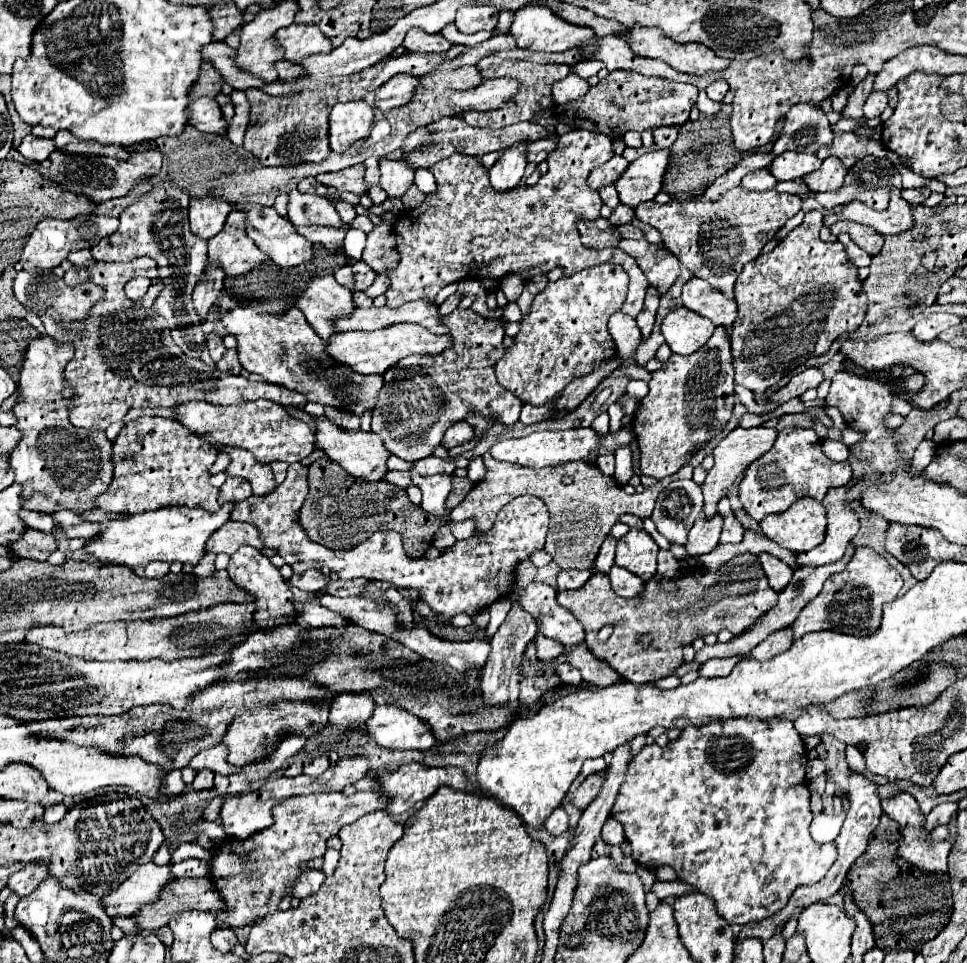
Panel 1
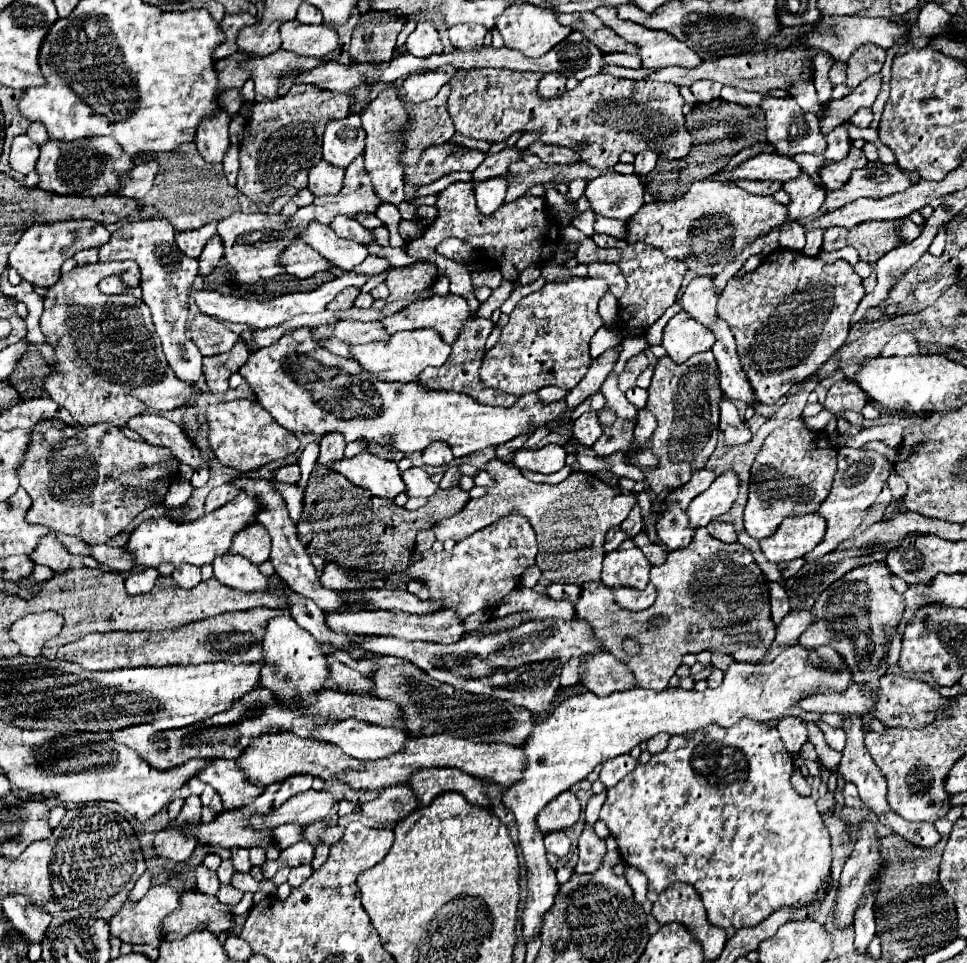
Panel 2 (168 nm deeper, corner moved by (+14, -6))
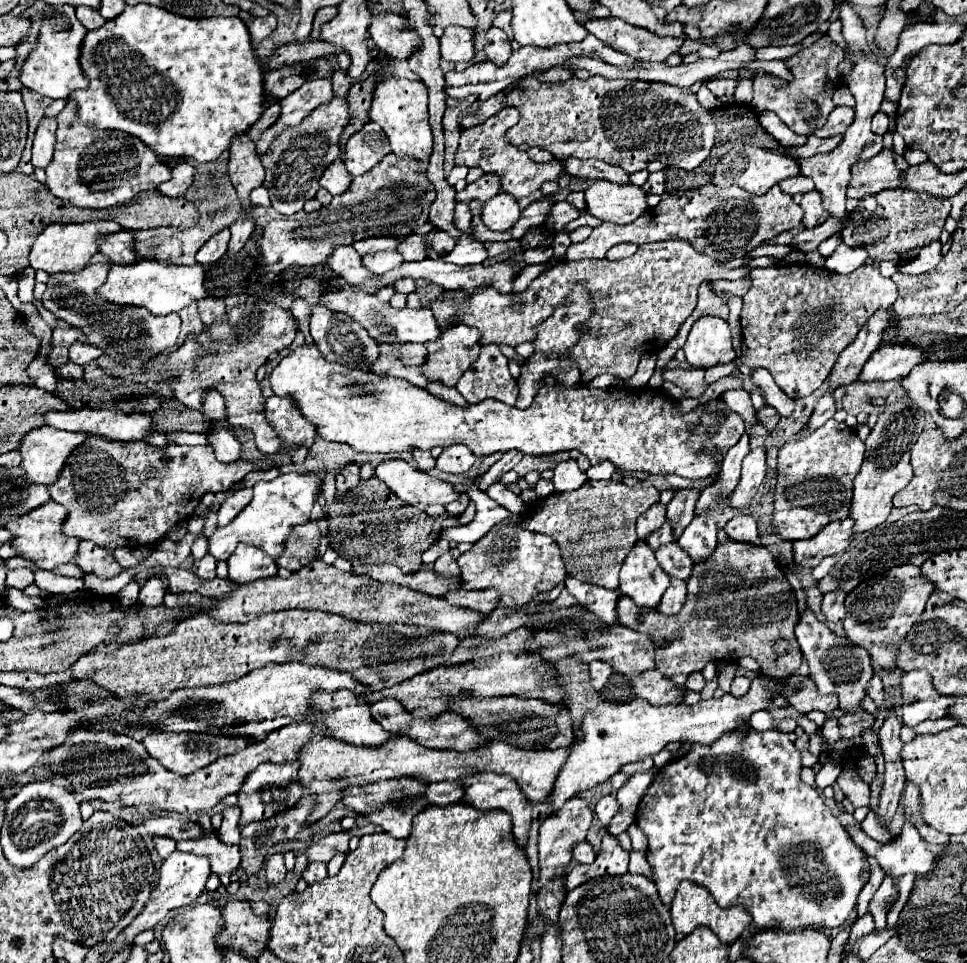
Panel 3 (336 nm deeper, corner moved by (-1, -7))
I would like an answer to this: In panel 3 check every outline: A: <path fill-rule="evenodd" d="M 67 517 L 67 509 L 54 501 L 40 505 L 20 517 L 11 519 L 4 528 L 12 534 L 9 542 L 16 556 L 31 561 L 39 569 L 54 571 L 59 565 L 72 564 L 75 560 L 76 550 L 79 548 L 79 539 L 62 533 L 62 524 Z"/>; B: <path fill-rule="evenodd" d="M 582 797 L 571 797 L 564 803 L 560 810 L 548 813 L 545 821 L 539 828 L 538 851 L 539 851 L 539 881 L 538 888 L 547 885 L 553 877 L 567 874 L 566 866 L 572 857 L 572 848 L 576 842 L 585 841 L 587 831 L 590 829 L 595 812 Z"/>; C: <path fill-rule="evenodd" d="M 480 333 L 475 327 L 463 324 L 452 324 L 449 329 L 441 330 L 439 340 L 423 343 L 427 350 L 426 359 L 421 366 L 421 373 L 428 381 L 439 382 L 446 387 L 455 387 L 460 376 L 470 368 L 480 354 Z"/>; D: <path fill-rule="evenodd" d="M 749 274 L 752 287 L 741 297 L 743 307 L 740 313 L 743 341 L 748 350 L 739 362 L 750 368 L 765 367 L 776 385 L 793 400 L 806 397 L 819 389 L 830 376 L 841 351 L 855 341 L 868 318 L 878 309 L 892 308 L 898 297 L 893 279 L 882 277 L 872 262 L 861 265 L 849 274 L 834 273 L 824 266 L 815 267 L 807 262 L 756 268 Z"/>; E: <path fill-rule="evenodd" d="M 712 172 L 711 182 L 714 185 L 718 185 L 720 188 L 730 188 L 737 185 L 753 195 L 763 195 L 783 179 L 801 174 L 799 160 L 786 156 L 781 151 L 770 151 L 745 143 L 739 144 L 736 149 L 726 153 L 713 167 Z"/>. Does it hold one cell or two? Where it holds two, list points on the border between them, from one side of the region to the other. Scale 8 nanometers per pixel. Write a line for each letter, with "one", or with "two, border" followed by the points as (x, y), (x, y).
A: one
B: one
C: one
D: one
E: one

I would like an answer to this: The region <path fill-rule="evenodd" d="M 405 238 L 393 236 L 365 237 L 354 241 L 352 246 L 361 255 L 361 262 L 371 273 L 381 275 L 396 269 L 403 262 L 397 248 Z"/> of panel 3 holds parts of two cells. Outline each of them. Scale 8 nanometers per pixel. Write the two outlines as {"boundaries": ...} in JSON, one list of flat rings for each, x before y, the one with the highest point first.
{"boundaries":[[[393,236,365,237,354,241,352,246,359,255,363,256,368,253,377,253,388,250,397,250,398,245,404,242,405,238]],[[388,250,363,255,361,262,365,269,371,270,371,273,381,275,399,267,403,258,397,250]]]}

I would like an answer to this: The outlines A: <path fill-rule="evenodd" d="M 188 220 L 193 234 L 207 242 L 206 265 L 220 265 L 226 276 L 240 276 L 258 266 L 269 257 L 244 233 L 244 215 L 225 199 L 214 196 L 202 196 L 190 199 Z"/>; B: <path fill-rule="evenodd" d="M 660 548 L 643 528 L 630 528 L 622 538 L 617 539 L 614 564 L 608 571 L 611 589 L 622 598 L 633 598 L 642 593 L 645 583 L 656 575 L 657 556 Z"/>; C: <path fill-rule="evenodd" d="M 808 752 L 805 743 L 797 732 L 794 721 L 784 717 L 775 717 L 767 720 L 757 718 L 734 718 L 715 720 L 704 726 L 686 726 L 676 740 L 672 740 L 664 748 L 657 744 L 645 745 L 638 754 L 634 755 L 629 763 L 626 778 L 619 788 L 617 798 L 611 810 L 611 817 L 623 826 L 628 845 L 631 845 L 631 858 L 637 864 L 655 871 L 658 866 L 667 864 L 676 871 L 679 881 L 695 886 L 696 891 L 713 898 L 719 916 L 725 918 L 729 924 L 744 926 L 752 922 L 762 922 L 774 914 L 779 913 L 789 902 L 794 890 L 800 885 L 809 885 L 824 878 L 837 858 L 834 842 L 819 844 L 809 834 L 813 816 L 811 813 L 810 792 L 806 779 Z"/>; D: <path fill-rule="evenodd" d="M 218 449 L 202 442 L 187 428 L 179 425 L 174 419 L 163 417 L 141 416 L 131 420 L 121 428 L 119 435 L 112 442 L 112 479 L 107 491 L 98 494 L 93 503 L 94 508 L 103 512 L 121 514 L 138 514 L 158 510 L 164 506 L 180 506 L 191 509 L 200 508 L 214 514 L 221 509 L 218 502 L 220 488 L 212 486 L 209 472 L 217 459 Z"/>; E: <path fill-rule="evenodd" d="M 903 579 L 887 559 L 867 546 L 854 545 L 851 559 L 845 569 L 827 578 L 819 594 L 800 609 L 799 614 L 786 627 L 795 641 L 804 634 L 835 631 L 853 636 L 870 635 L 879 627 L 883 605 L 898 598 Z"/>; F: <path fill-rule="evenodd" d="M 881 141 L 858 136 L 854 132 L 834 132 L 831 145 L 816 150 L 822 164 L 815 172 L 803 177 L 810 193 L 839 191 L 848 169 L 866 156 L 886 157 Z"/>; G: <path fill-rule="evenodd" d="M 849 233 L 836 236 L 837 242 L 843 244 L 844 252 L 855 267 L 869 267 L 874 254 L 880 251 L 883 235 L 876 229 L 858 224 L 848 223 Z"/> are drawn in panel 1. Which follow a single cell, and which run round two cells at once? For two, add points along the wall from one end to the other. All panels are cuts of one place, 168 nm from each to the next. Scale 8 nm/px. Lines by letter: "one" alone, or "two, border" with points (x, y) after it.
A: two, border (234, 208), (226, 215), (219, 231), (206, 241)
B: two, border (614, 564), (628, 569), (644, 583)
C: one
D: one
E: one
F: two, border (821, 160), (827, 156), (834, 155), (847, 169)
G: two, border (847, 234), (857, 246), (872, 256)

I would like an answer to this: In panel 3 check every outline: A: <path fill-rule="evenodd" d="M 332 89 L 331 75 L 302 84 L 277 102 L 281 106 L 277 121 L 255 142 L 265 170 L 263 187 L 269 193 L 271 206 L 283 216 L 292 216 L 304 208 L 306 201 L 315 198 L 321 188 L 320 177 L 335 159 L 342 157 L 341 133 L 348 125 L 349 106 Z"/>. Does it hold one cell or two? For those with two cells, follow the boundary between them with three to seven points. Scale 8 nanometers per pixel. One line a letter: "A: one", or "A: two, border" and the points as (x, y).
A: two, border (334, 96), (326, 103), (318, 105), (298, 124), (285, 127), (267, 149), (258, 155)

